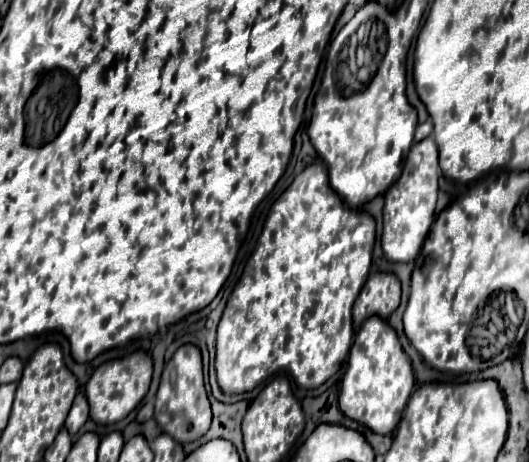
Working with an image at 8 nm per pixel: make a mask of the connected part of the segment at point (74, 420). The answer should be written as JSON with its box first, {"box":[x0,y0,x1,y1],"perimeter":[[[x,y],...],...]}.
{"box":[64,392,88,436],"perimeter":[[[78,392],[78,398],[74,400],[74,406],[72,406],[64,426],[74,436],[84,426],[86,420],[88,420],[88,402],[86,402],[86,396],[82,392]]]}

